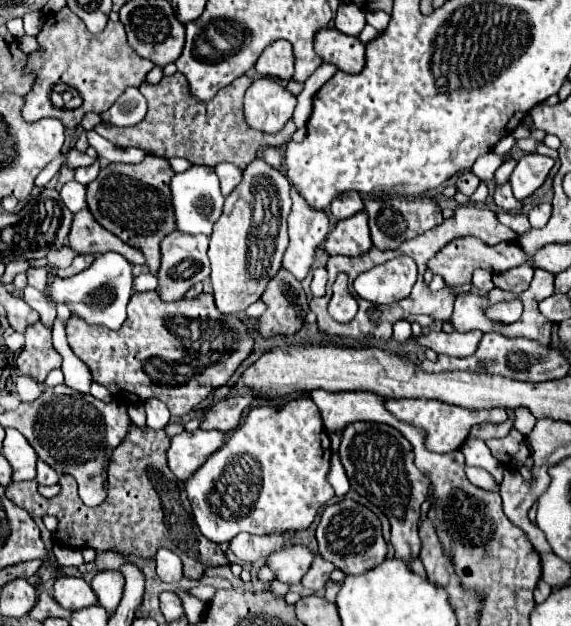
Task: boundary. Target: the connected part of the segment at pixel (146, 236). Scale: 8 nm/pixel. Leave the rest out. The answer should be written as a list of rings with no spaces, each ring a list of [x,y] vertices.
[[[146,156],[140,164],[106,164],[100,168],[98,178],[88,184],[88,208],[92,216],[122,242],[140,250],[154,276],[160,268],[160,242],[166,234],[176,230],[172,192],[168,186],[174,174],[168,160]]]

